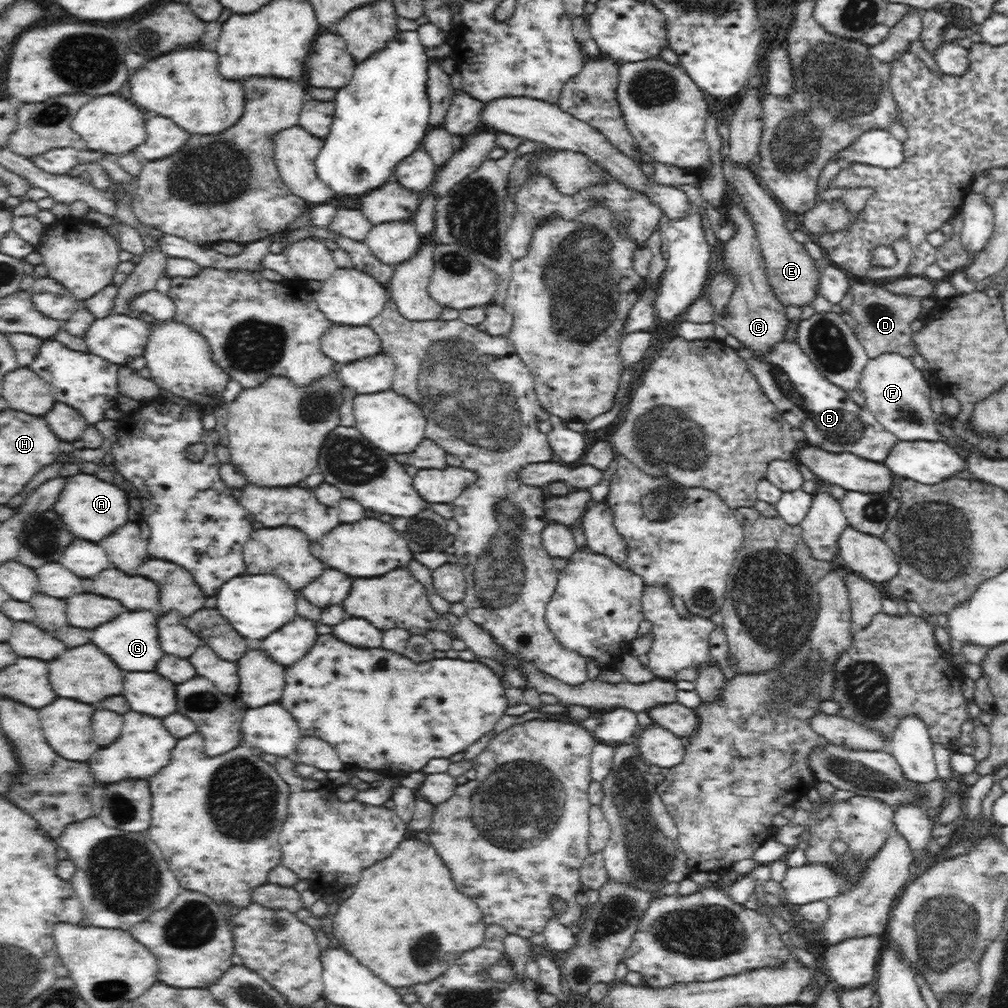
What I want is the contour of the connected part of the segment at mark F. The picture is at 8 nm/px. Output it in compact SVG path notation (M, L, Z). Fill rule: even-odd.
M886 352L869 359L860 373L858 388L865 396L864 407L899 441L945 440L934 425L937 417L930 407L930 385L909 357Z

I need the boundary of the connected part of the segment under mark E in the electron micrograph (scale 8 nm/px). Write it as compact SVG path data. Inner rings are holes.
M729 157L723 158L721 165L728 187L738 189L738 193L742 193L742 202L745 202L746 211L750 213L750 221L754 224L761 254L764 254L766 278L772 291L778 297L778 302L786 304L786 306L788 304L804 306L804 304L812 302L814 296L819 293L820 270L816 272L816 261L804 252L803 244L795 242L791 232L784 230L782 208L768 192L764 191L764 188L761 188L750 169L730 163Z

